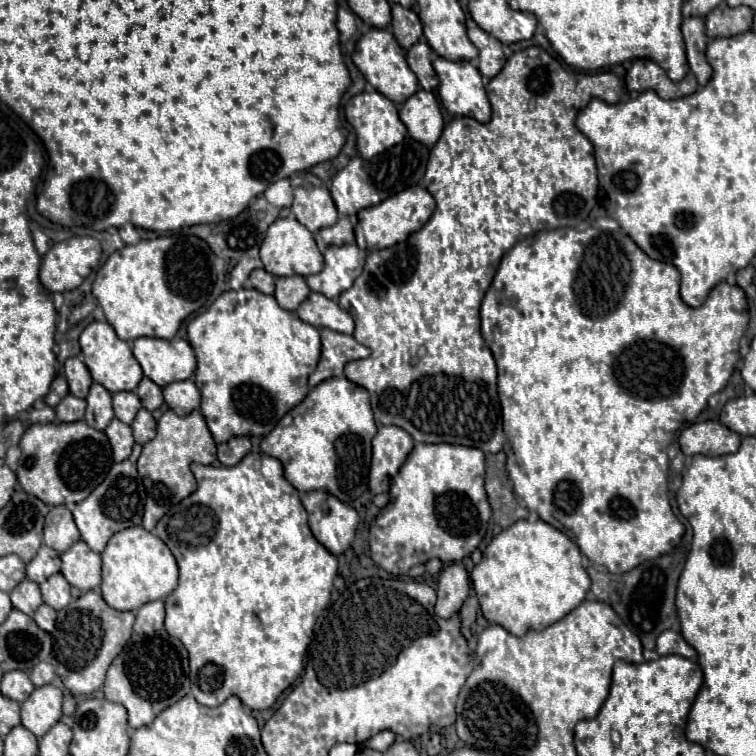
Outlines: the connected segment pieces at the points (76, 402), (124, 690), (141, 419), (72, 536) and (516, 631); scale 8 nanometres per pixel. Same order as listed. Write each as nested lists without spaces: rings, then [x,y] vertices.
[[[66,394],[62,398],[62,402],[56,406],[56,418],[60,422],[76,422],[76,420],[84,418],[84,410],[86,410],[86,400]]]
[[[134,634],[108,668],[108,676],[104,682],[106,700],[126,706],[128,724],[132,728],[150,724],[164,708],[176,704],[188,692],[188,652],[178,638],[166,634],[156,634],[152,638]]]
[[[142,408],[136,416],[136,420],[132,422],[132,432],[134,432],[134,438],[138,444],[146,444],[148,440],[152,440],[156,436],[156,420],[146,408]]]
[[[52,506],[44,524],[44,542],[62,554],[78,540],[80,532],[76,530],[72,512],[66,506]]]
[[[520,520],[502,530],[484,550],[484,560],[472,570],[482,614],[514,636],[542,630],[574,610],[590,590],[590,576],[582,566],[580,548],[544,520]]]

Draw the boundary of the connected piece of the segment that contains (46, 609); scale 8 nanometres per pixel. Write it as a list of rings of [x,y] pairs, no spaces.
[[[42,604],[42,606],[36,610],[36,614],[34,614],[34,622],[36,622],[42,630],[52,632],[52,630],[54,630],[54,622],[56,622],[56,610],[50,608],[48,604]]]

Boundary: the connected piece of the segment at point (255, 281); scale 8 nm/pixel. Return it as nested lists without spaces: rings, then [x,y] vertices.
[[[254,270],[250,274],[250,284],[262,294],[274,294],[274,276],[266,270]]]

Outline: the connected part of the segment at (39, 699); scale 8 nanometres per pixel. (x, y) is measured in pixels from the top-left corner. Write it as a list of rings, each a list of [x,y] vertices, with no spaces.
[[[40,686],[22,704],[22,724],[34,734],[44,736],[62,716],[62,690],[58,686]]]

